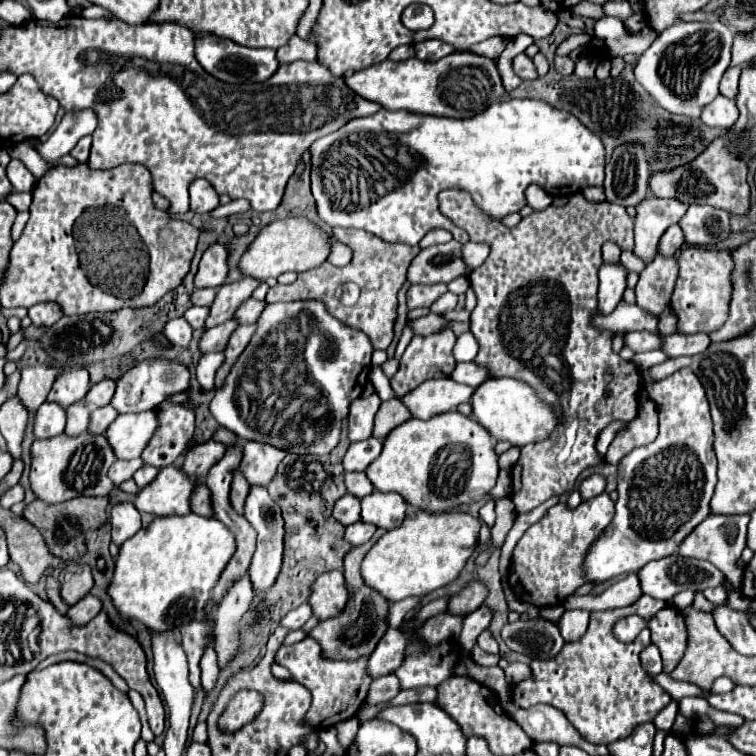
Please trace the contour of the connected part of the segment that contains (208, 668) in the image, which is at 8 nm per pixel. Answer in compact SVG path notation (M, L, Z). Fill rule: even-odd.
M209 647L201 659L201 685L203 685L203 691L209 693L215 689L215 683L217 683L217 675L219 675L219 667L217 667L217 655L215 655L215 649Z

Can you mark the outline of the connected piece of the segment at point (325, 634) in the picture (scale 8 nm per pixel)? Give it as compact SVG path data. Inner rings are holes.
M379 529L367 543L353 547L347 555L345 555L345 581L347 581L347 589L349 589L349 601L345 611L335 617L335 619L325 619L321 621L315 629L309 631L309 637L313 637L321 649L323 655L327 659L337 659L337 661L353 661L359 657L367 657L373 653L373 649L377 647L377 643L381 641L381 637L385 635L385 631L389 629L387 625L387 613L389 613L389 601L383 595L377 595L377 591L373 591L371 587L365 585L365 581L361 579L361 561L367 555L367 551L375 545L375 541L383 535L385 531Z

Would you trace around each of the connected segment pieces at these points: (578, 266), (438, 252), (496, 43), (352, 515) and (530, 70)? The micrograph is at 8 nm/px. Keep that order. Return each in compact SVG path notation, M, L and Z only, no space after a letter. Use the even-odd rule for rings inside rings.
M461 189L441 191L439 211L457 227L463 227L471 235L471 241L487 241L491 245L491 253L485 263L473 269L469 277L477 295L477 305L471 311L471 333L479 343L479 355L475 361L487 367L493 377L515 377L529 383L543 401L563 409L563 419L551 437L525 445L517 465L513 467L511 501L515 503L517 513L527 513L553 495L563 495L569 489L573 491L573 485L583 469L605 463L605 459L599 457L595 443L599 433L611 421L633 421L637 417L637 391L643 387L643 375L635 363L623 361L617 353L613 353L613 331L599 329L591 323L593 315L601 313L597 309L597 271L603 263L601 247L609 239L621 249L633 249L633 219L627 215L625 207L609 201L589 203L583 193L571 195L561 207L551 205L549 209L535 211L529 217L523 217L515 227L505 227L499 219L489 219L473 203L473 197ZM573 415L579 423L575 445L567 461L557 461L557 455L565 447L565 429L573 421Z
M449 241L423 249L409 267L409 283L451 283L457 277L469 277L467 263L461 257L461 243Z
M495 36L477 43L477 45L473 45L473 47L469 47L469 49L465 49L465 51L477 53L477 55L485 55L485 57L489 57L489 59L494 60L495 58L499 57L499 55L504 51L505 47L506 40Z
M343 495L337 503L335 503L335 509L333 509L333 517L337 521L341 521L343 525L351 525L351 523L357 523L361 519L361 499L357 499L355 495Z
M521 53L521 55L515 57L513 69L515 69L515 73L517 73L521 79L537 79L537 77L539 77L533 61L531 61L525 53Z

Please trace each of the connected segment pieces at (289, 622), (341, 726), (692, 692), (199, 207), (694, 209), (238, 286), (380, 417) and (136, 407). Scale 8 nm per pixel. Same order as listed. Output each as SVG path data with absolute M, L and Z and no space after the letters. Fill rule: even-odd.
M303 603L301 607L297 607L297 609L293 609L291 613L285 615L283 621L281 621L281 625L287 627L287 629L291 629L291 631L295 631L295 629L303 627L303 623L305 623L311 615L313 615L313 611L309 609L309 603Z
M353 717L353 719L347 719L347 721L341 721L337 723L337 737L339 737L339 743L343 747L349 747L349 743L353 743L355 735L357 735L357 729L359 729L359 719Z
M667 673L655 675L653 679L655 679L661 687L665 687L675 701L679 701L679 699L683 699L683 697L703 697L703 695L705 695L705 691L701 691L697 685L693 685L693 683L683 683L683 681L675 681L675 679L671 679Z
M197 179L189 187L191 195L191 211L195 213L211 213L219 205L219 195L213 191L213 185L205 179Z
M691 205L679 225L685 233L685 241L695 247L721 243L731 233L729 213L709 205Z
M243 277L243 279L235 281L235 283L231 283L231 285L219 287L217 299L211 305L211 313L209 313L209 319L205 323L205 329L221 325L227 319L231 319L235 315L235 311L253 295L253 291L257 289L259 283L261 283L259 279Z
M389 399L383 401L377 415L375 415L375 429L373 435L383 441L395 427L399 427L401 423L405 423L407 419L411 419L409 409L399 401L399 399Z
M145 359L145 361L137 363L133 369L129 369L117 381L117 391L111 399L111 405L119 413L139 413L139 411L155 409L167 397L185 391L185 387L189 387L189 381L191 381L191 373L185 365L169 361L169 359Z

